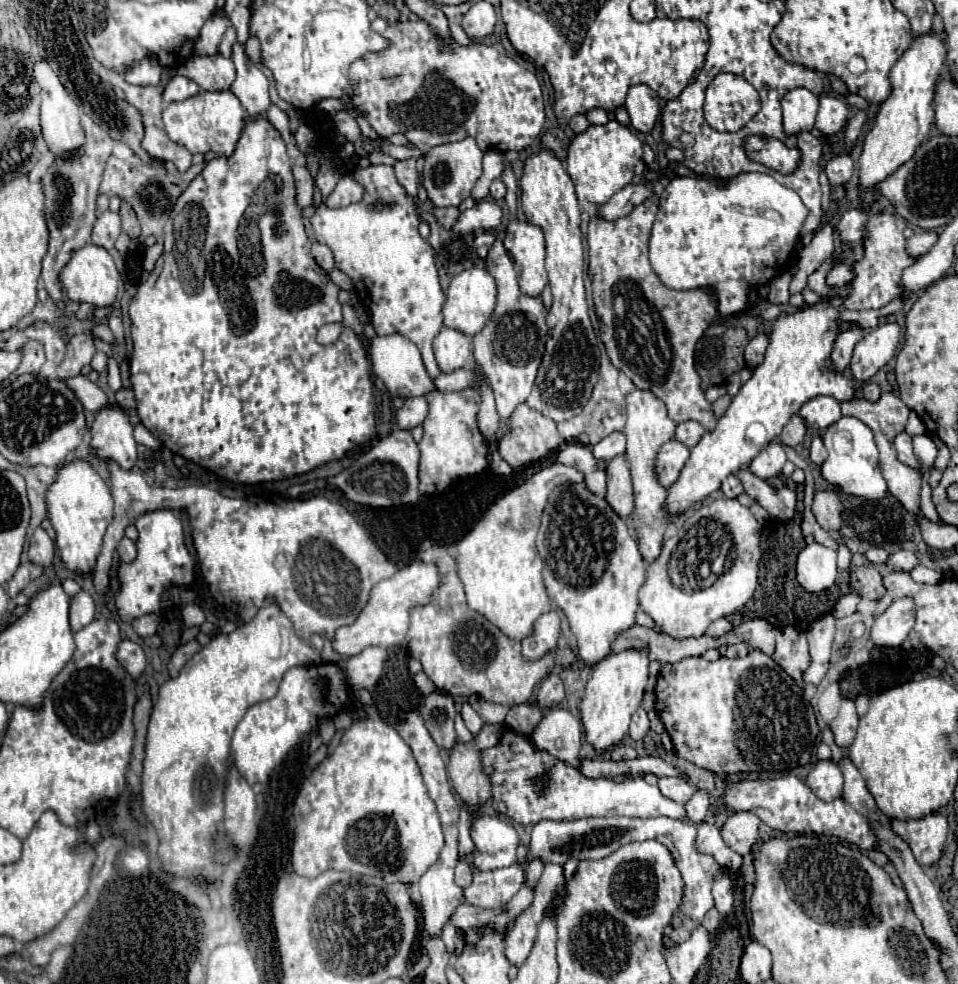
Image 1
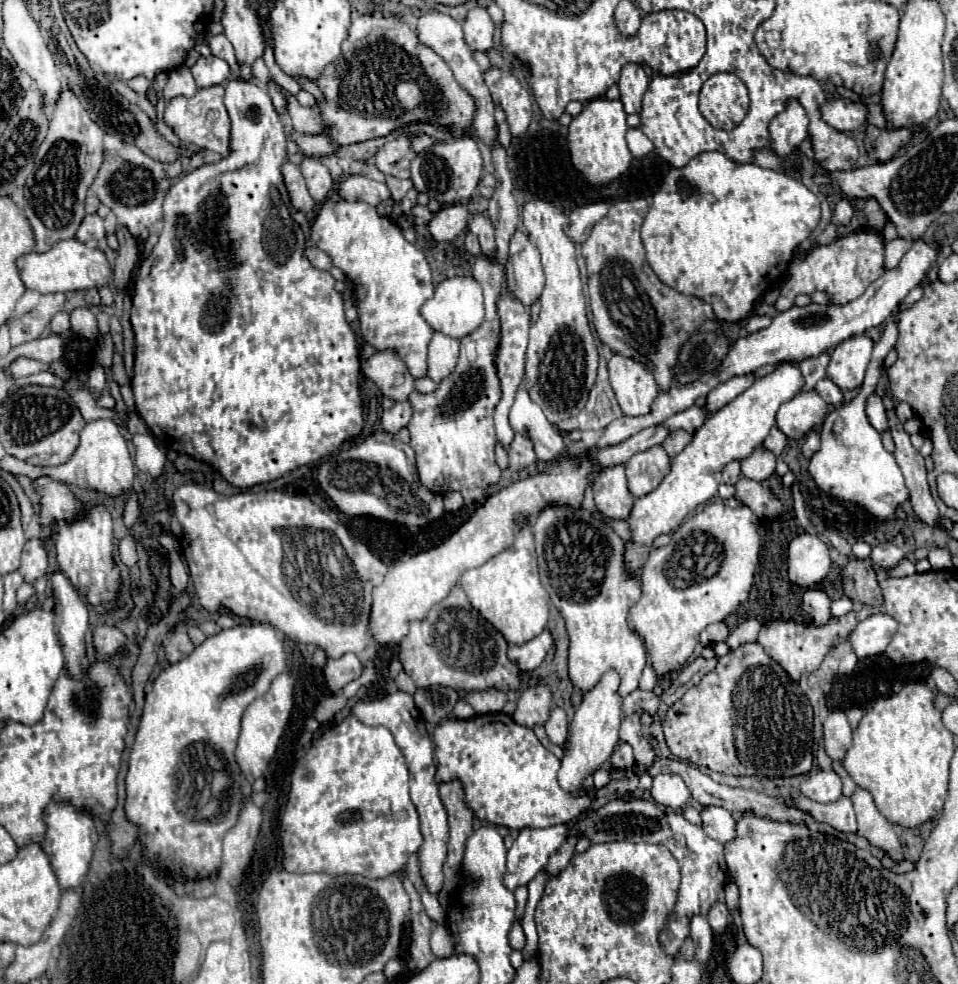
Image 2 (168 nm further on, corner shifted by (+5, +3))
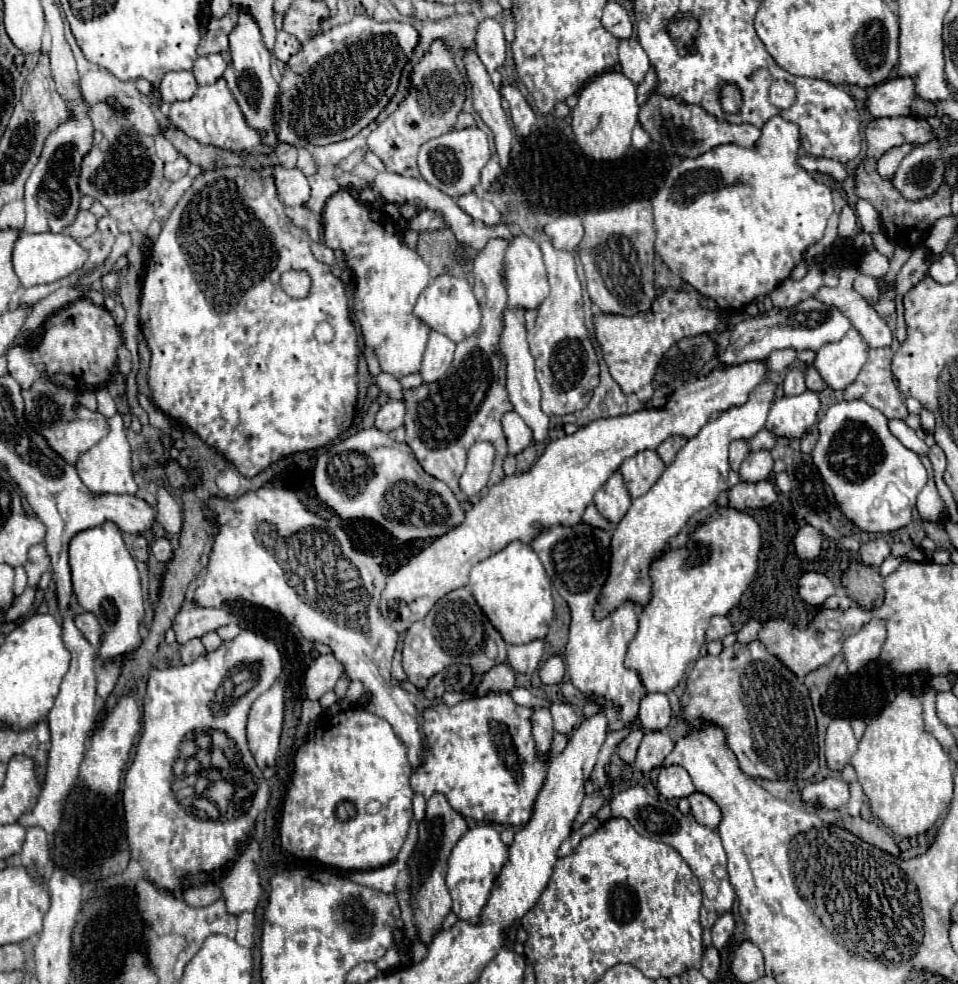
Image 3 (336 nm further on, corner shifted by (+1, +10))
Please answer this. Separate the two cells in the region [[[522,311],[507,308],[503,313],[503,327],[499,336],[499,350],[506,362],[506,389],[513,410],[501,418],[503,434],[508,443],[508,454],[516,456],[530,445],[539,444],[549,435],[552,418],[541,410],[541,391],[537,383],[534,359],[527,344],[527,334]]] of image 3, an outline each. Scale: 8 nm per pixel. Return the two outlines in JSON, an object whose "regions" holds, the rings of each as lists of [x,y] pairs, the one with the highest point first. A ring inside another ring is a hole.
{"regions":[[[[507,308],[503,313],[503,327],[499,336],[499,350],[503,352],[506,362],[506,389],[513,410],[521,416],[533,432],[535,444],[549,435],[549,421],[552,418],[541,410],[541,391],[537,383],[534,359],[527,344],[527,334],[522,311]]],[[[515,410],[508,411],[501,418],[503,434],[508,443],[508,454],[516,456],[530,445],[536,445],[533,432]]]]}

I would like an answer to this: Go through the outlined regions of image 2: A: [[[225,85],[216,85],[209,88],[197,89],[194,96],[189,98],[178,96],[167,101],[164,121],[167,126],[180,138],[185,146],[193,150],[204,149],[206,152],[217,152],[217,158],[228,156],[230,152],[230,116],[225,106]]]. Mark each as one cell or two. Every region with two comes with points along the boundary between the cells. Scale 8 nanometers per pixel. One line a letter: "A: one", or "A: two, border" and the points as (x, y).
A: one

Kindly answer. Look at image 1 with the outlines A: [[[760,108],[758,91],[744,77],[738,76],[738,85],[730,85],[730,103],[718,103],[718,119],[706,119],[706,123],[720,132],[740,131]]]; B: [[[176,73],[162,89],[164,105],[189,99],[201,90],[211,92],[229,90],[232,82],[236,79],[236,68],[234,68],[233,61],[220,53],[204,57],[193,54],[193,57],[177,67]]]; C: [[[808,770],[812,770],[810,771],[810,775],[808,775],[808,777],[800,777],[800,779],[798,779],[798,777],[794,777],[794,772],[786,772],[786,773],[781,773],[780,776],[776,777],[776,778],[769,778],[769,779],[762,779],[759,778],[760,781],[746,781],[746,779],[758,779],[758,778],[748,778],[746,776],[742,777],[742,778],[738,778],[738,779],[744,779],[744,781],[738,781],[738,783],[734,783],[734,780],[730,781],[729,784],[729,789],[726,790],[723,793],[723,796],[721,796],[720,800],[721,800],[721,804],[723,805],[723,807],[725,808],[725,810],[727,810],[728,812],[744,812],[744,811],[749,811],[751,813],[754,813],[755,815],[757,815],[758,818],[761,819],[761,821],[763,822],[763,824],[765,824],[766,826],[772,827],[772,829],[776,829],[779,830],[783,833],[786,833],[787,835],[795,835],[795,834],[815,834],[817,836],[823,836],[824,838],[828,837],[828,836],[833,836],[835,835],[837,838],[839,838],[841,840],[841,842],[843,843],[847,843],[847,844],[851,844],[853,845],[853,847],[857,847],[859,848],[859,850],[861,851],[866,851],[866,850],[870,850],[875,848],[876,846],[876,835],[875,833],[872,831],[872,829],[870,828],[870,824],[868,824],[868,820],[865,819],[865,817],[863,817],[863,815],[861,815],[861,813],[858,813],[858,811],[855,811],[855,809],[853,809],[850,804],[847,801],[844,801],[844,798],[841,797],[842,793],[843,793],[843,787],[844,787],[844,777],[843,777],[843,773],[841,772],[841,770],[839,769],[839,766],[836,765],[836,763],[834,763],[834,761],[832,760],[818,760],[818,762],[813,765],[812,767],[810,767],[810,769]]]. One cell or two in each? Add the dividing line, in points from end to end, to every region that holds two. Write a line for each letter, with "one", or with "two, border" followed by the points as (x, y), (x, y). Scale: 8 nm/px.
A: one
B: two, border (177, 74), (187, 76), (201, 89)
C: two, border (803, 778), (804, 783), (823, 800), (828, 801), (840, 796)

